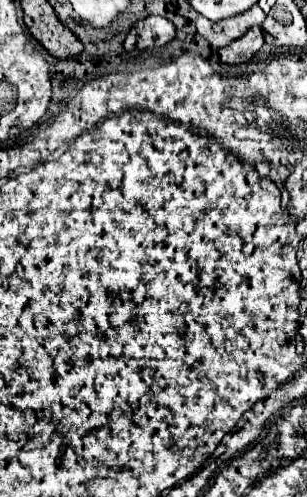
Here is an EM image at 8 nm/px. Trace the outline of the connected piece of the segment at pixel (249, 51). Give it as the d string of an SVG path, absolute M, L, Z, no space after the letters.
M251 26L241 38L231 42L229 46L223 46L219 50L219 56L225 64L243 64L251 60L261 46L263 46L263 30L261 26Z

